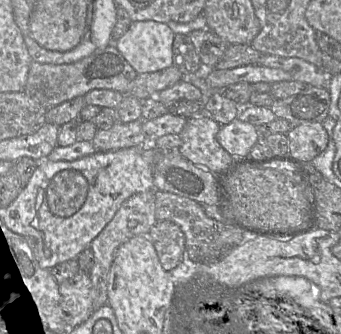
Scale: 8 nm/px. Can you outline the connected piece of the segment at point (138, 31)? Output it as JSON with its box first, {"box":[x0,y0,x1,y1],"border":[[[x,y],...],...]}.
{"box":[113,21,174,74],"border":[[[132,21],[127,32],[113,44],[134,70],[142,74],[174,65],[174,37],[167,23]]]}

